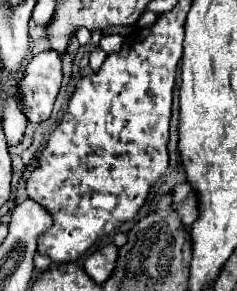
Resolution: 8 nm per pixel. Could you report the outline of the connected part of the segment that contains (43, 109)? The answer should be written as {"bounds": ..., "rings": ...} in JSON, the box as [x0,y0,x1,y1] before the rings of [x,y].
{"bounds":[20,51,62,123],"rings":[[[44,51],[32,57],[20,79],[22,111],[30,123],[46,121],[62,83],[62,59],[56,51]]]}

